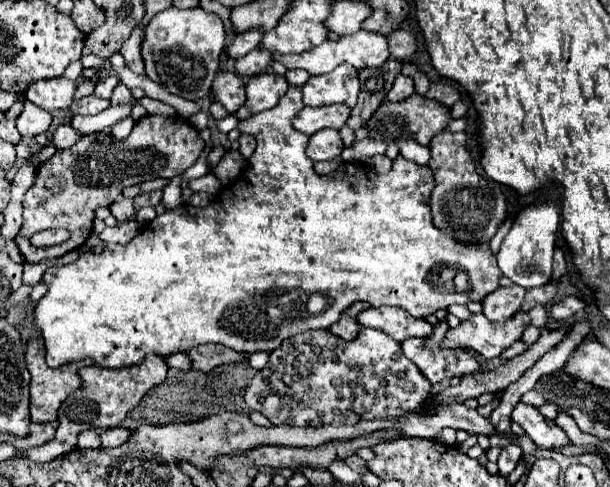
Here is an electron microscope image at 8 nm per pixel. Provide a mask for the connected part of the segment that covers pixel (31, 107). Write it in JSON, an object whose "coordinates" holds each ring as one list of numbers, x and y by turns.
{"coordinates":[[24,101,22,113,20,113,20,117,16,119,16,123,18,123,18,131,20,131,24,137,26,137,26,135,34,137,34,135,38,135,38,133,44,133,44,131,50,127,52,115,50,115,46,109,36,107,34,103]]}

